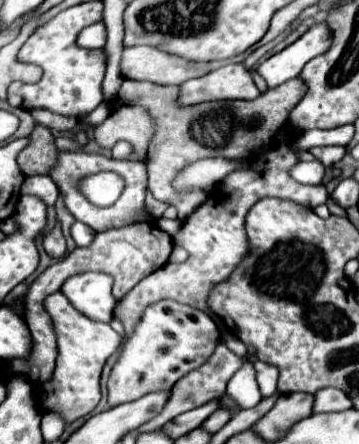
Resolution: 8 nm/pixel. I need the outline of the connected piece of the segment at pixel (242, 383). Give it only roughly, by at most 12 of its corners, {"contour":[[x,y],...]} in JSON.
{"contour":[[242,364],[228,382],[226,394],[240,406],[252,408],[262,400],[256,370]]}

